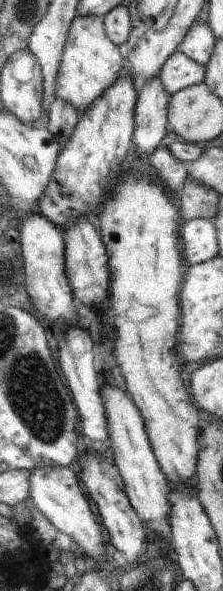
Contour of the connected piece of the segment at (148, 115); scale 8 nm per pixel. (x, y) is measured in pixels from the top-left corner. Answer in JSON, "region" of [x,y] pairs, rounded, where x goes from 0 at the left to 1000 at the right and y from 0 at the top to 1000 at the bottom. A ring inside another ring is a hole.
{"region":[[[717,130],[659,135],[623,152],[610,176],[605,261],[677,264],[767,223],[758,181],[771,161],[735,151]]]}

